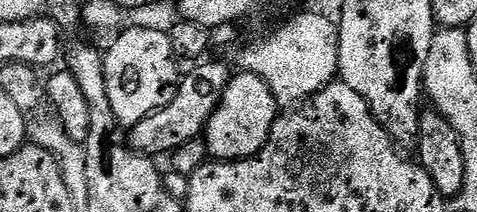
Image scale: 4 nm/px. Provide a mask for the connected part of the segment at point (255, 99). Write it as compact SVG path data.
M237 72L224 88L220 104L210 115L202 134L207 156L217 161L242 161L245 157L252 157L267 143L277 116L276 99L263 79L258 75Z

